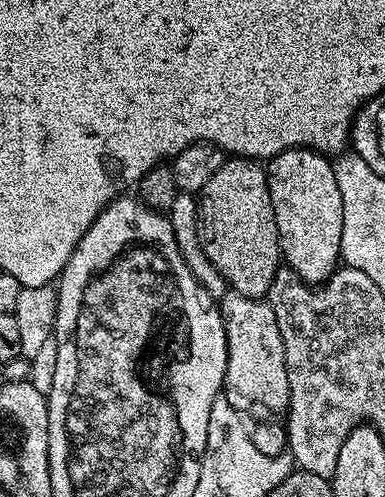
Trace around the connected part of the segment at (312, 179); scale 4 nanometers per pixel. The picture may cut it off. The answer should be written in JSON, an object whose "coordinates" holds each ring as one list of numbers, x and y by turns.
{"coordinates":[[311,147,286,149,266,163,283,262,304,283,313,285,326,282,341,262,343,201,333,164,329,156]]}

